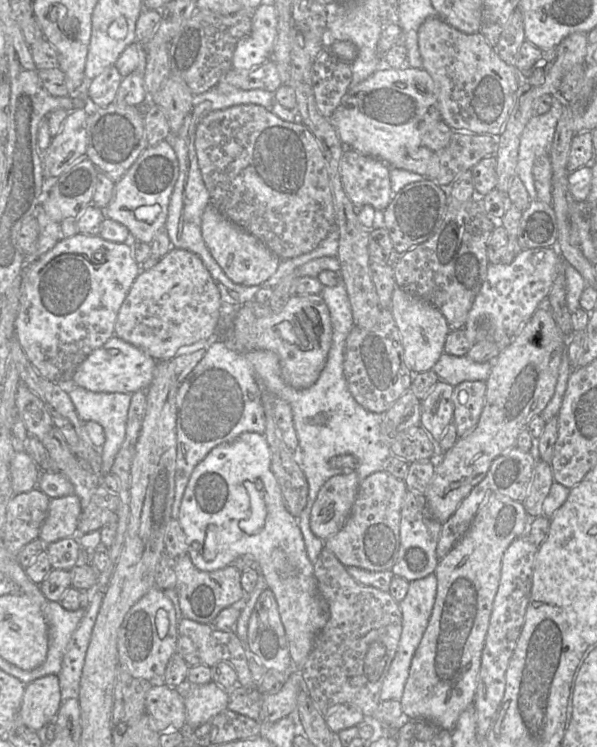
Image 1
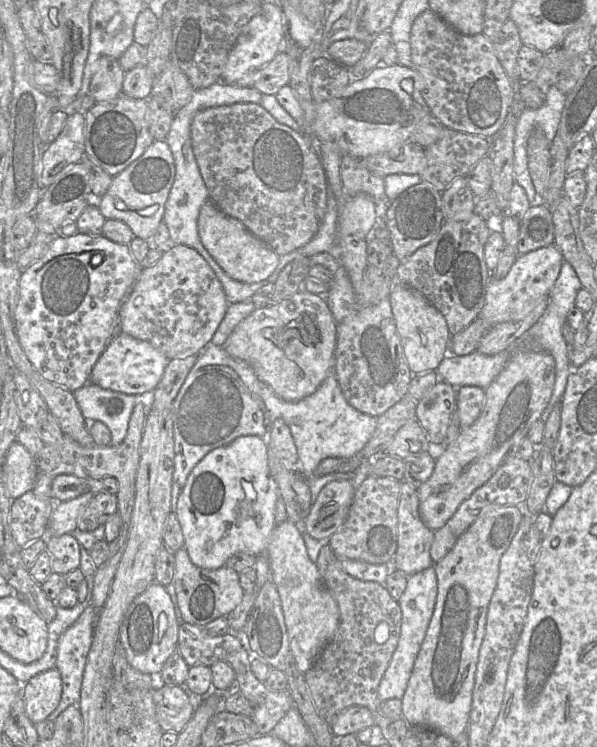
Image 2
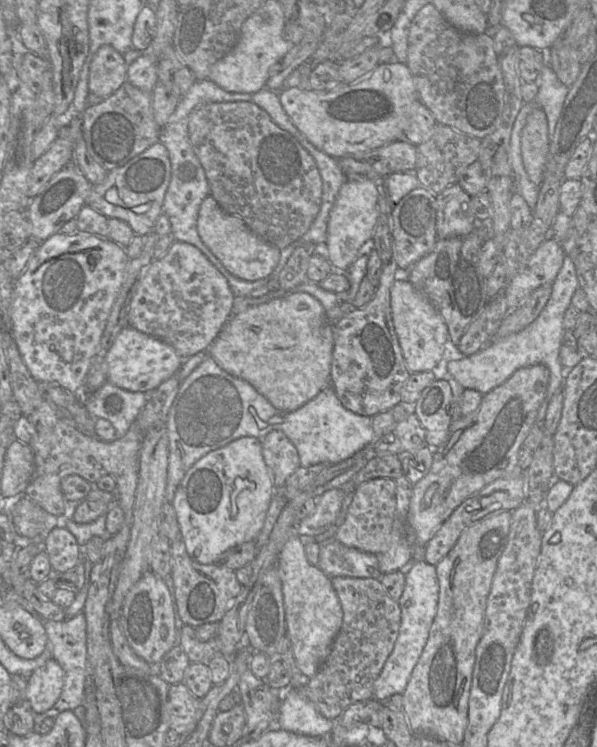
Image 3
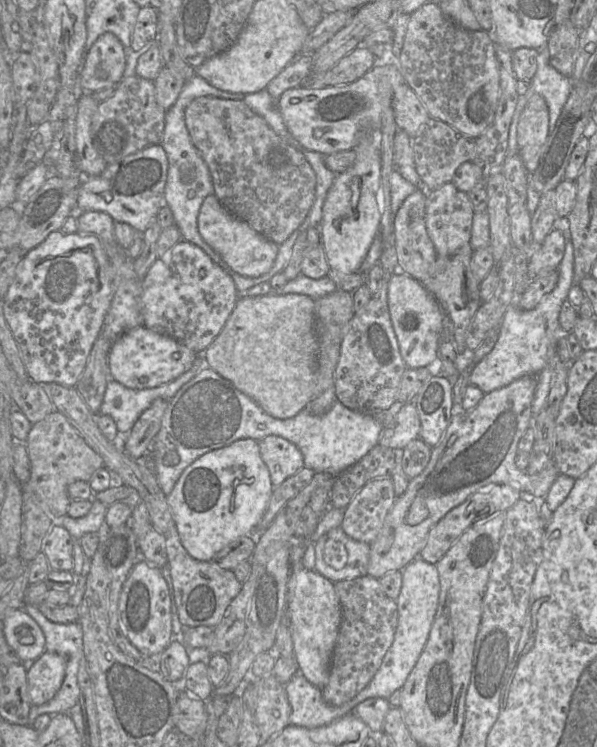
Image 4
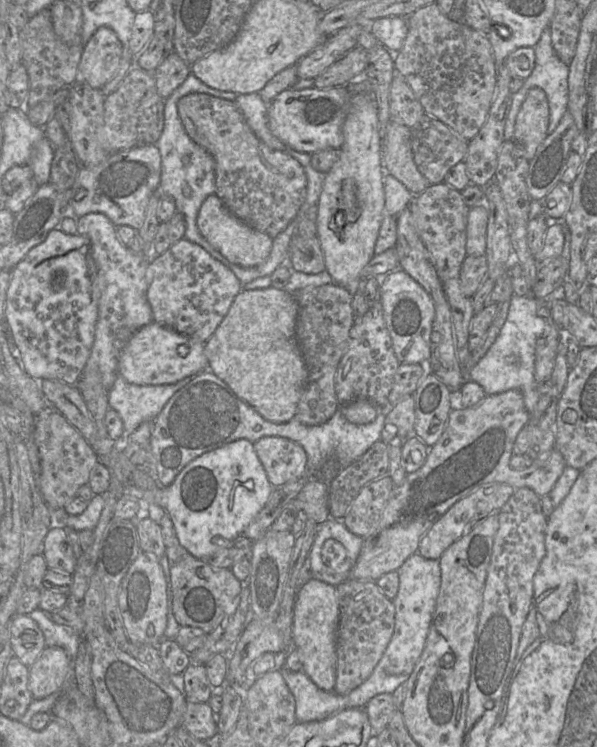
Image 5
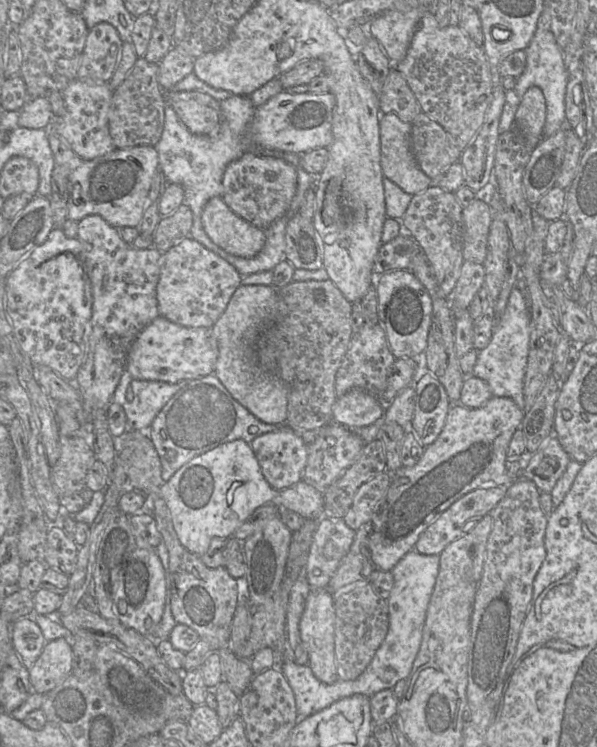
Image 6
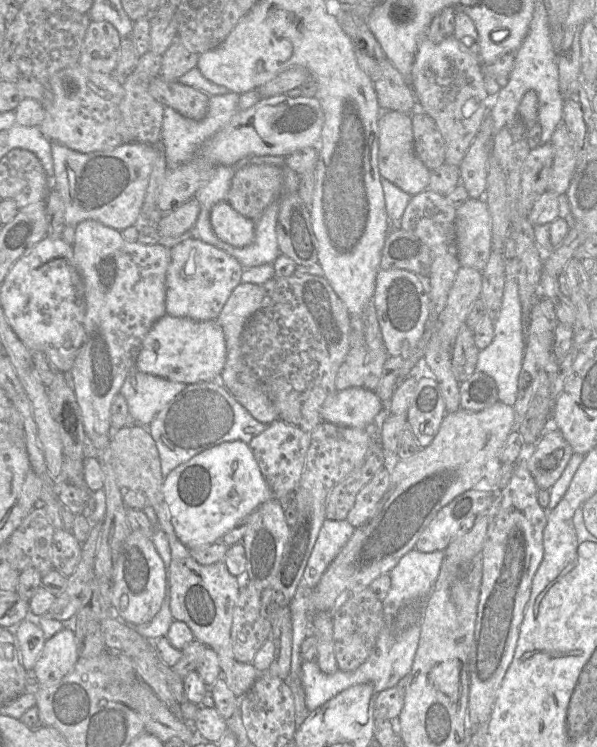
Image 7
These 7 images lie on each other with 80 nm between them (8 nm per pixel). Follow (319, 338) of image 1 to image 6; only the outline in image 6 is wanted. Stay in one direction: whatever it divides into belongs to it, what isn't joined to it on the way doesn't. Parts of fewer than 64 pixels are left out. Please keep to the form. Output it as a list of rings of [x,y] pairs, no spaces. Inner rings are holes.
[[[241,284],[211,328],[218,349],[214,375],[232,397],[256,418],[273,425],[286,424],[288,389],[279,376],[263,370],[258,364],[255,343],[267,328],[278,322],[285,314],[286,305],[274,286]]]

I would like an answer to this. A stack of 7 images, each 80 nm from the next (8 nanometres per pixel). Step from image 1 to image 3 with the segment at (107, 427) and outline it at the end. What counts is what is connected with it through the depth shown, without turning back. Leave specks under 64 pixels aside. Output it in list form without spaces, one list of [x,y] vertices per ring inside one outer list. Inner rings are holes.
[[[106,382],[98,390],[82,395],[82,402],[94,418],[110,421],[116,437],[123,437],[135,422],[148,400],[149,393],[131,392]]]

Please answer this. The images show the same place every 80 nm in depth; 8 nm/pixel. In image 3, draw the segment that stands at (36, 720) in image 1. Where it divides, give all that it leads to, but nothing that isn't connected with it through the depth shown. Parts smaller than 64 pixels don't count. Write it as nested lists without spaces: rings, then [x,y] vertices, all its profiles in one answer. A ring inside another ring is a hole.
[[[51,658],[27,677],[26,696],[34,713],[51,709],[59,699],[64,685],[64,671]]]

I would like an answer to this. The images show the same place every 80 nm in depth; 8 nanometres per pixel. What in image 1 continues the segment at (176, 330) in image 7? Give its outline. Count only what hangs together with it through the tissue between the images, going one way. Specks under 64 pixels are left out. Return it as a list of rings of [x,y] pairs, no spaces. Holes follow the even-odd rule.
[[[113,335],[101,347],[92,351],[77,367],[72,384],[93,392],[114,392],[133,394],[147,390],[152,382],[157,361],[140,348]]]

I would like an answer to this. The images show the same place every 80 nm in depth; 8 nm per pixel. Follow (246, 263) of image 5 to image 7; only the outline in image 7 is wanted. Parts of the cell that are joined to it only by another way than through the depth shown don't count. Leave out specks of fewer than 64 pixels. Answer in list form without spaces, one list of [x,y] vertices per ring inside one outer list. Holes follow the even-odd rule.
[[[218,202],[212,207],[210,222],[216,236],[227,244],[240,248],[254,241],[254,221],[234,210],[228,202]]]

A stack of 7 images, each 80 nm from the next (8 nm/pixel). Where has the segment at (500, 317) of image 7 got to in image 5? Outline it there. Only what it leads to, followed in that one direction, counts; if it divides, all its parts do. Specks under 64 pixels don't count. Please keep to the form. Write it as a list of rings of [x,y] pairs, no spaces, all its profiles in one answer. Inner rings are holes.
[[[562,286],[543,299],[512,295],[503,327],[487,353],[468,373],[468,379],[481,385],[486,395],[499,394],[512,389],[521,391],[525,407],[531,413],[541,395],[540,385],[534,378],[535,346],[545,329],[545,320],[537,314],[538,305],[550,303],[552,299],[557,298],[563,298]]]

